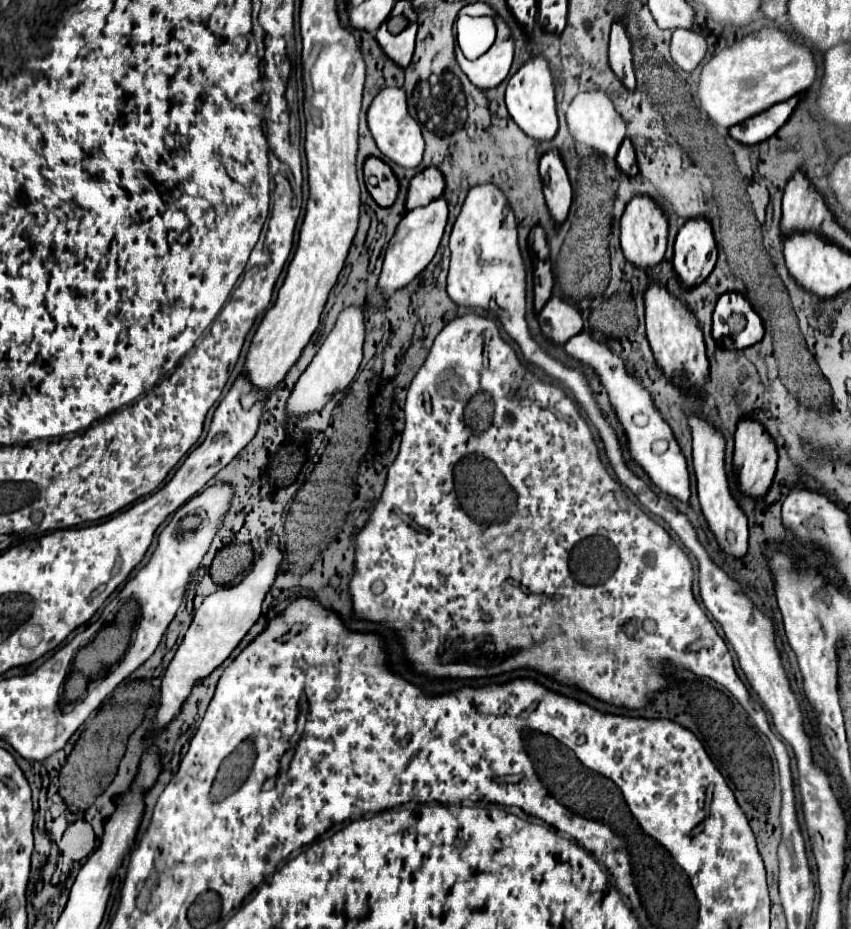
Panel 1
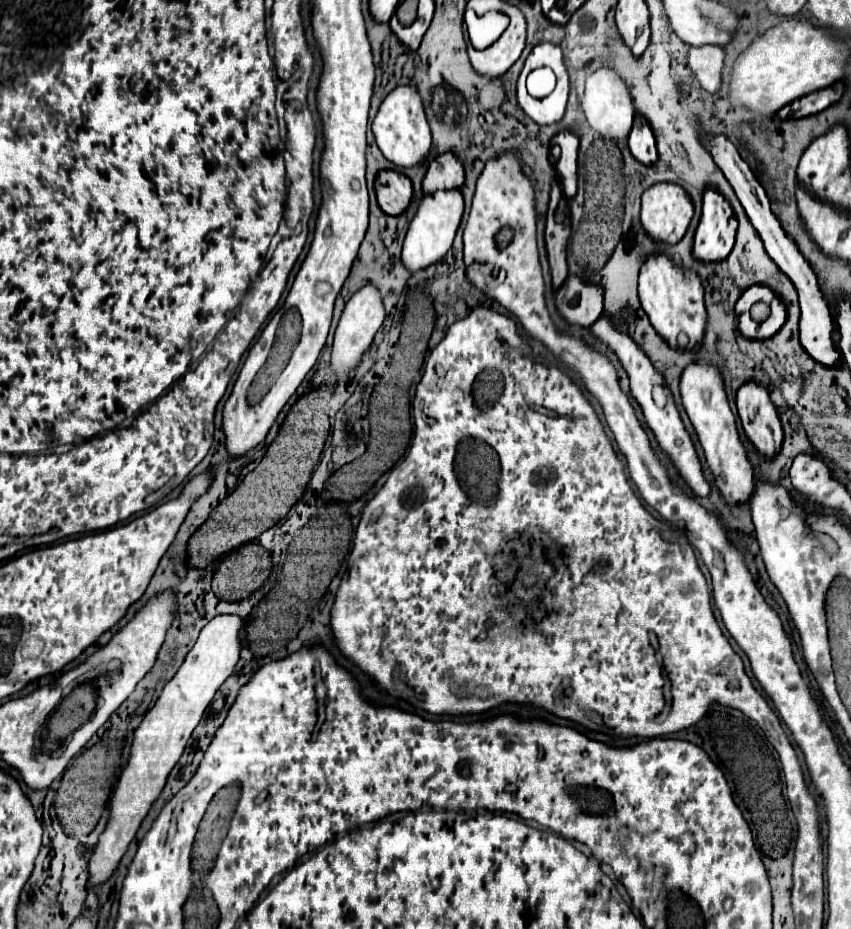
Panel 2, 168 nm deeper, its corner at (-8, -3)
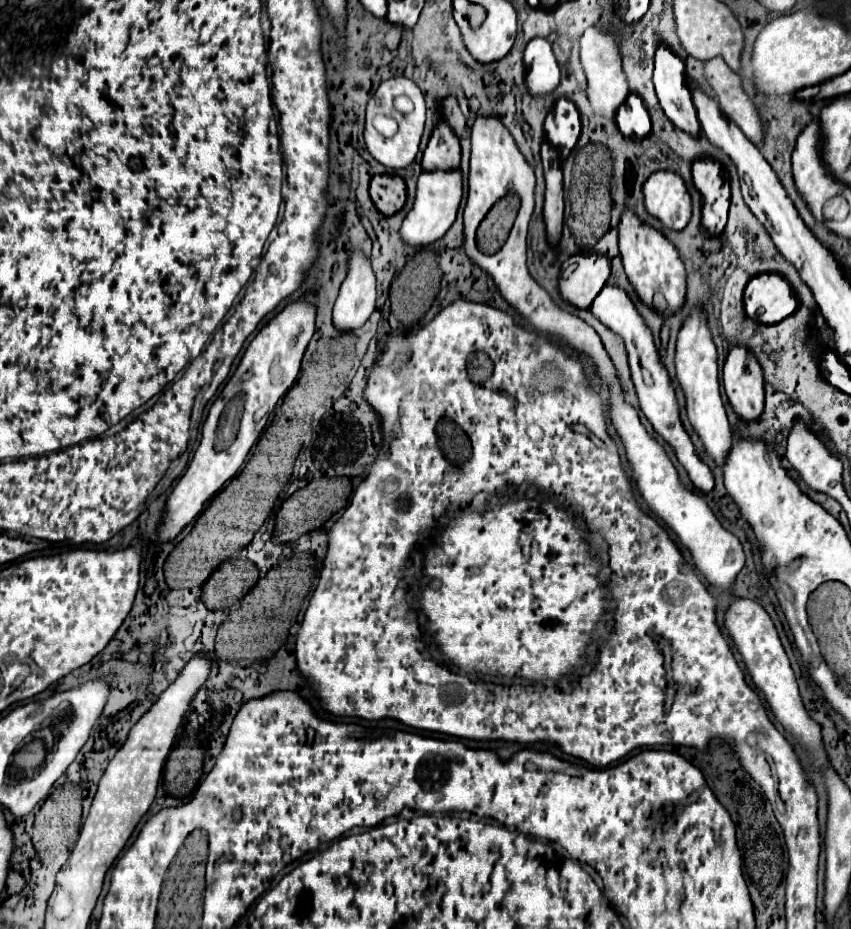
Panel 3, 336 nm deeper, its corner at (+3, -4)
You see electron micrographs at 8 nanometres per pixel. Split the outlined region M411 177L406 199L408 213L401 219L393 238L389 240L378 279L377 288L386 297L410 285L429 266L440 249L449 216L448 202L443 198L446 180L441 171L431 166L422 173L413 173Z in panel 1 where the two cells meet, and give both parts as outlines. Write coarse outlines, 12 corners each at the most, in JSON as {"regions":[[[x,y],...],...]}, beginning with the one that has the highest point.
{"regions":[[[427,167],[411,177],[407,211],[443,196],[446,180]],[[441,196],[409,210],[386,249],[377,286],[410,285],[440,249]]]}

